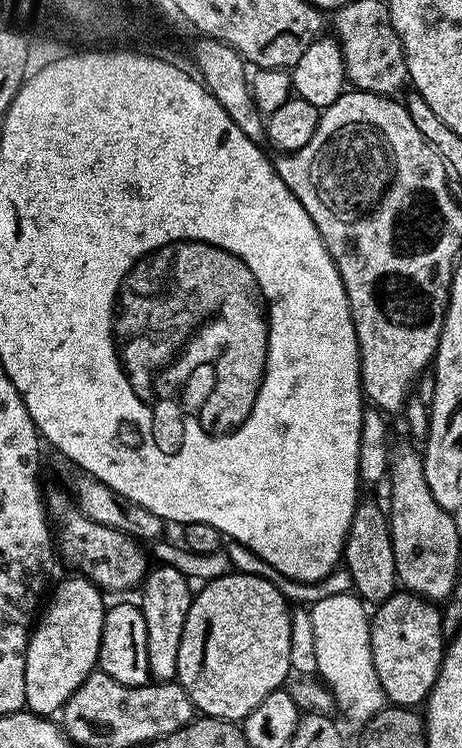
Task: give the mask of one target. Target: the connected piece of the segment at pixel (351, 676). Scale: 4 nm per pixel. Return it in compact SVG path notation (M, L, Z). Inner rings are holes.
M336 592L333 596L324 596L316 605L311 605L310 611L313 620L314 645L317 655L317 668L319 679L331 689L336 700L337 709L348 720L353 720L357 726L368 723L368 719L385 707L384 691L376 677L374 660L370 650L370 612L365 601L359 596L348 592Z

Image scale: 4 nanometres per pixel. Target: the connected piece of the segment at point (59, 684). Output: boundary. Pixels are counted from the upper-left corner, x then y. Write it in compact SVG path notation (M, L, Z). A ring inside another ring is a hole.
M71 575L57 586L48 609L47 604L43 609L44 617L42 612L28 638L24 703L27 711L40 716L51 717L59 713L70 694L86 682L91 672L97 671L100 662L105 593L85 576Z

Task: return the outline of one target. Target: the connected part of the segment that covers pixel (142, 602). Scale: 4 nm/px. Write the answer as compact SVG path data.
M164 564L161 568L153 567L149 571L139 592L138 607L146 618L146 656L150 661L151 679L156 682L175 681L182 626L186 626L186 614L192 605L194 588L188 585L187 578L174 565Z

